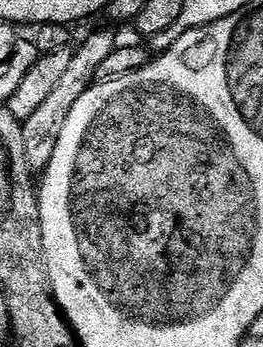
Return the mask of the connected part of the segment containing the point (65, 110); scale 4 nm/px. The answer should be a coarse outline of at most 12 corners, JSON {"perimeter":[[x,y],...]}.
{"perimeter":[[92,33],[39,109],[22,123],[31,173],[41,174],[77,98],[116,47]]}

